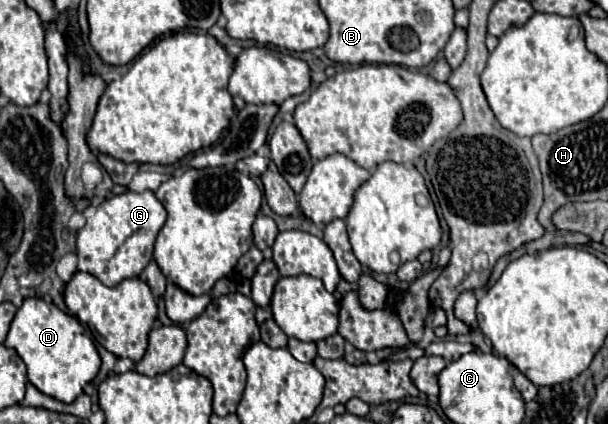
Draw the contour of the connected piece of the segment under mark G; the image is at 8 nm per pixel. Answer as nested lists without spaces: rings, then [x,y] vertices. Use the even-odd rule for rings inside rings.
[[[148,190],[142,194],[136,194],[136,192],[116,194],[112,198],[102,200],[98,206],[88,206],[82,214],[86,218],[86,226],[78,230],[78,246],[76,246],[78,270],[96,276],[106,286],[116,286],[126,278],[136,278],[146,268],[146,264],[152,260],[152,248],[154,248],[156,236],[166,222],[164,206],[156,200],[154,192],[148,192]]]

